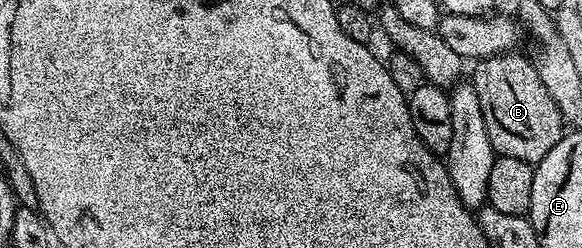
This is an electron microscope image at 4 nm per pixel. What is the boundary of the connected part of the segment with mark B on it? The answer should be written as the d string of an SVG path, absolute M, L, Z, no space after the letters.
M519 52L498 54L492 58L482 59L475 70L473 85L477 92L477 100L481 100L481 116L485 116L485 132L489 132L489 144L493 144L496 155L500 158L525 160L538 164L558 142L565 133L565 123L553 96L541 84L541 76L537 72L534 61L529 57L522 58Z

